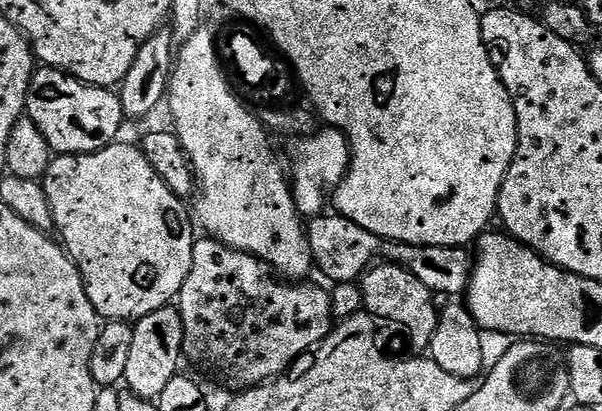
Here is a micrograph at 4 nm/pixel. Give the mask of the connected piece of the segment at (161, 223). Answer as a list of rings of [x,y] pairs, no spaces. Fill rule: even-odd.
[[[118,141],[112,143],[110,147],[105,147],[102,151],[96,151],[95,153],[57,155],[50,158],[49,167],[45,170],[43,176],[43,186],[47,193],[47,201],[51,205],[56,234],[59,236],[65,250],[73,258],[73,264],[79,269],[87,297],[91,301],[91,305],[95,305],[95,309],[102,320],[133,325],[136,324],[137,320],[147,317],[147,313],[155,313],[155,309],[170,306],[180,296],[183,285],[187,281],[187,273],[191,273],[195,223],[191,218],[190,208],[186,206],[182,199],[175,197],[175,193],[171,193],[171,189],[167,189],[167,185],[159,177],[159,173],[155,173],[155,169],[151,169],[151,161],[147,161],[147,157],[141,152],[140,146],[133,144],[132,147],[129,143]]]

